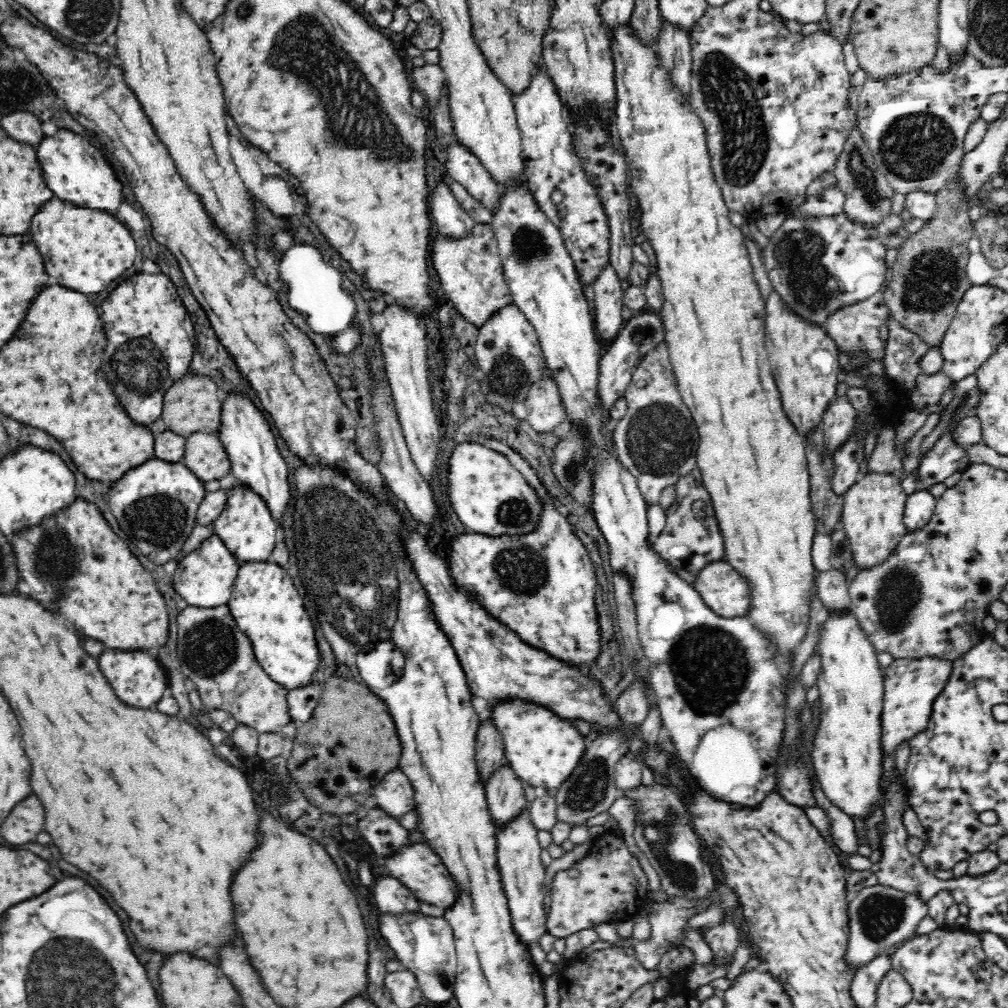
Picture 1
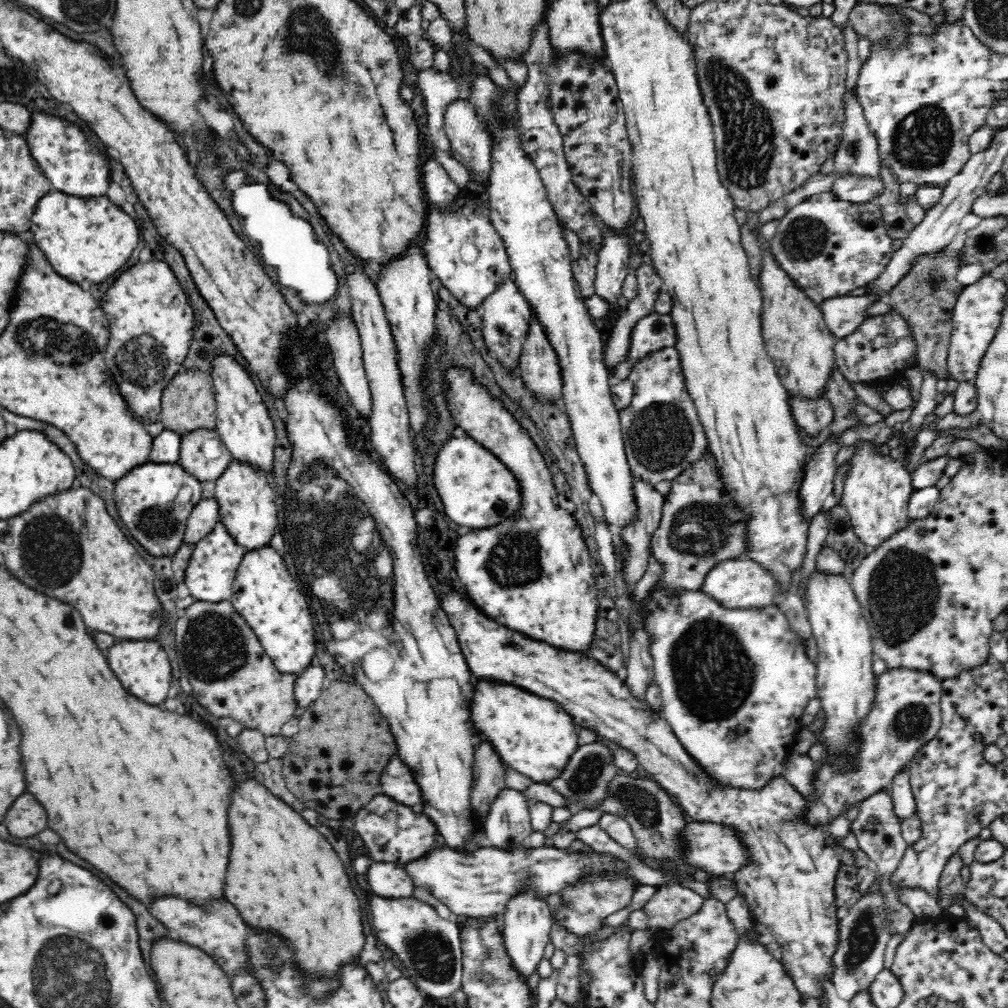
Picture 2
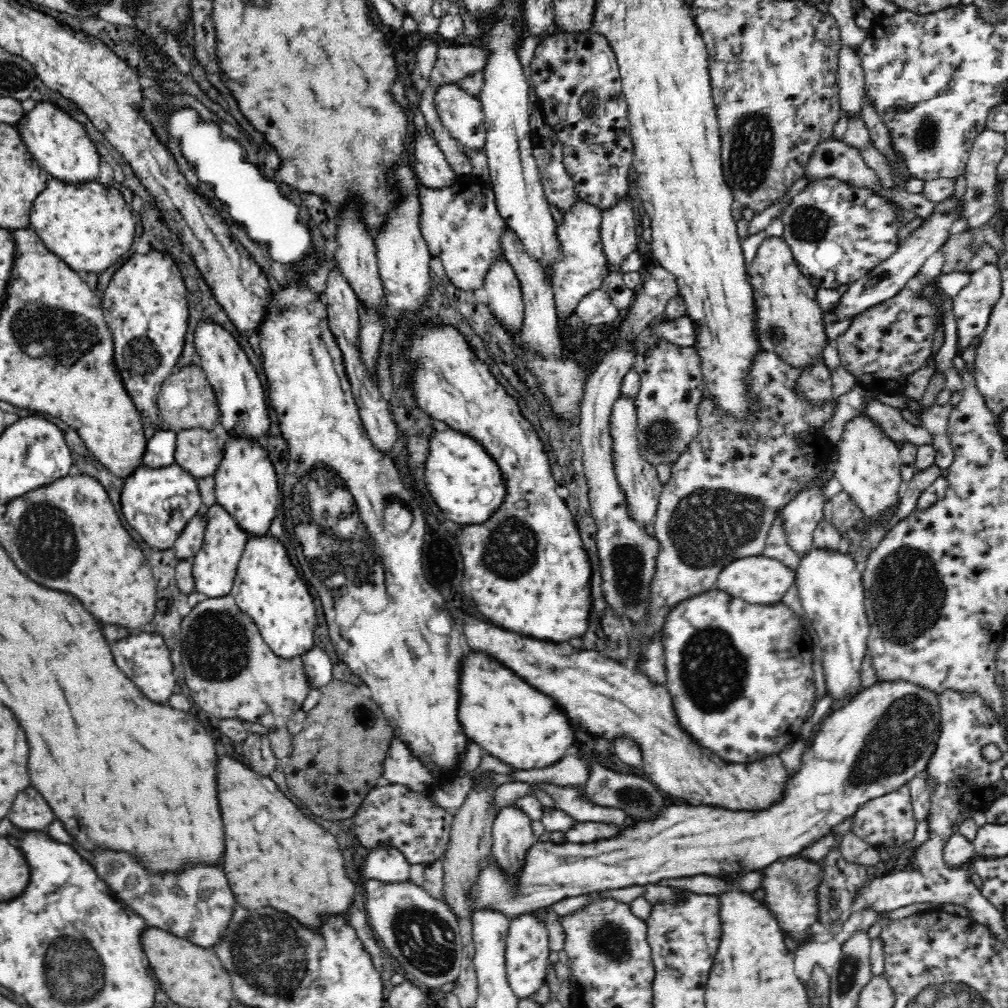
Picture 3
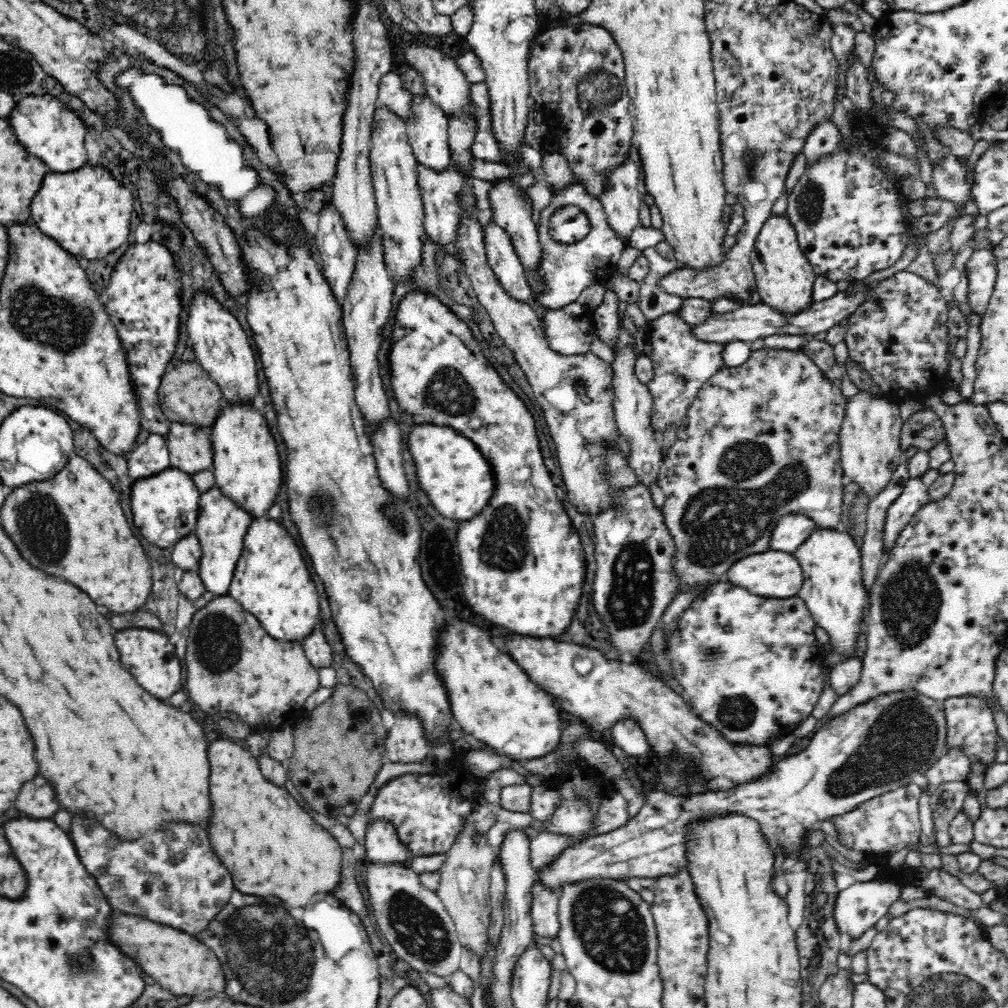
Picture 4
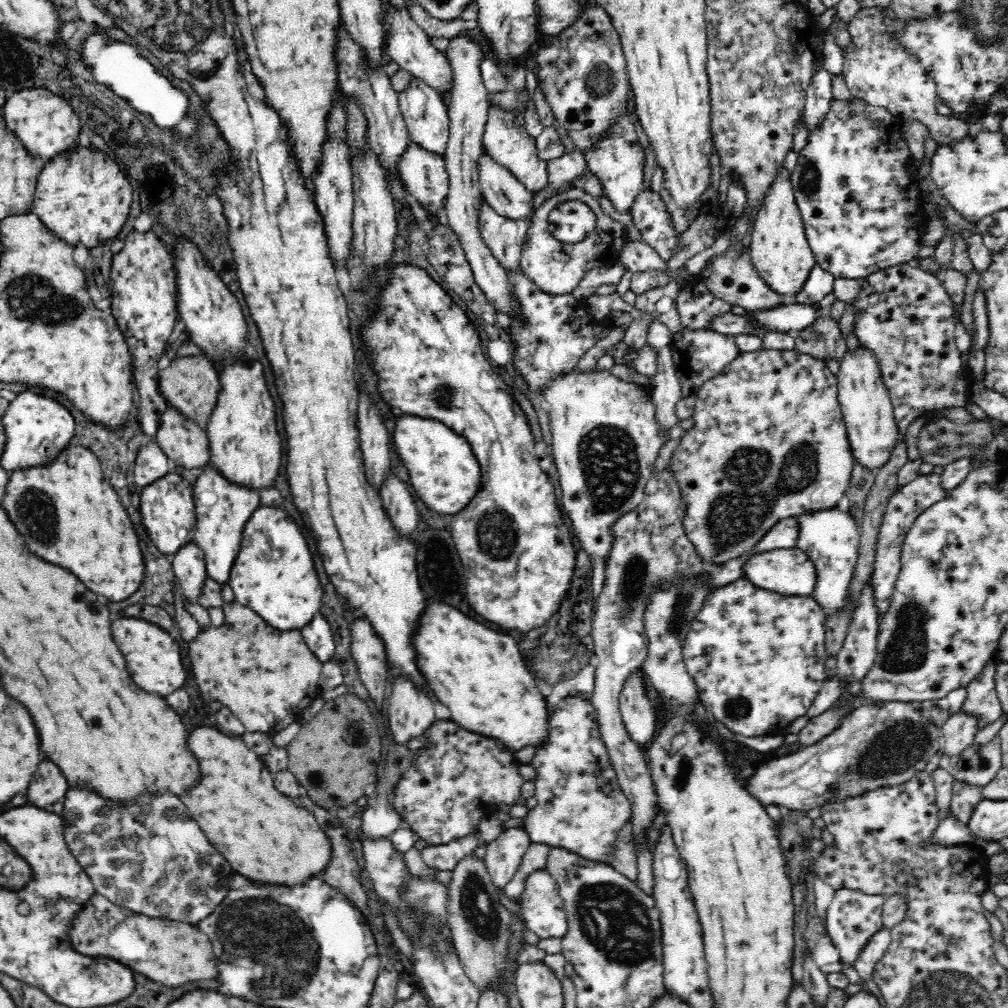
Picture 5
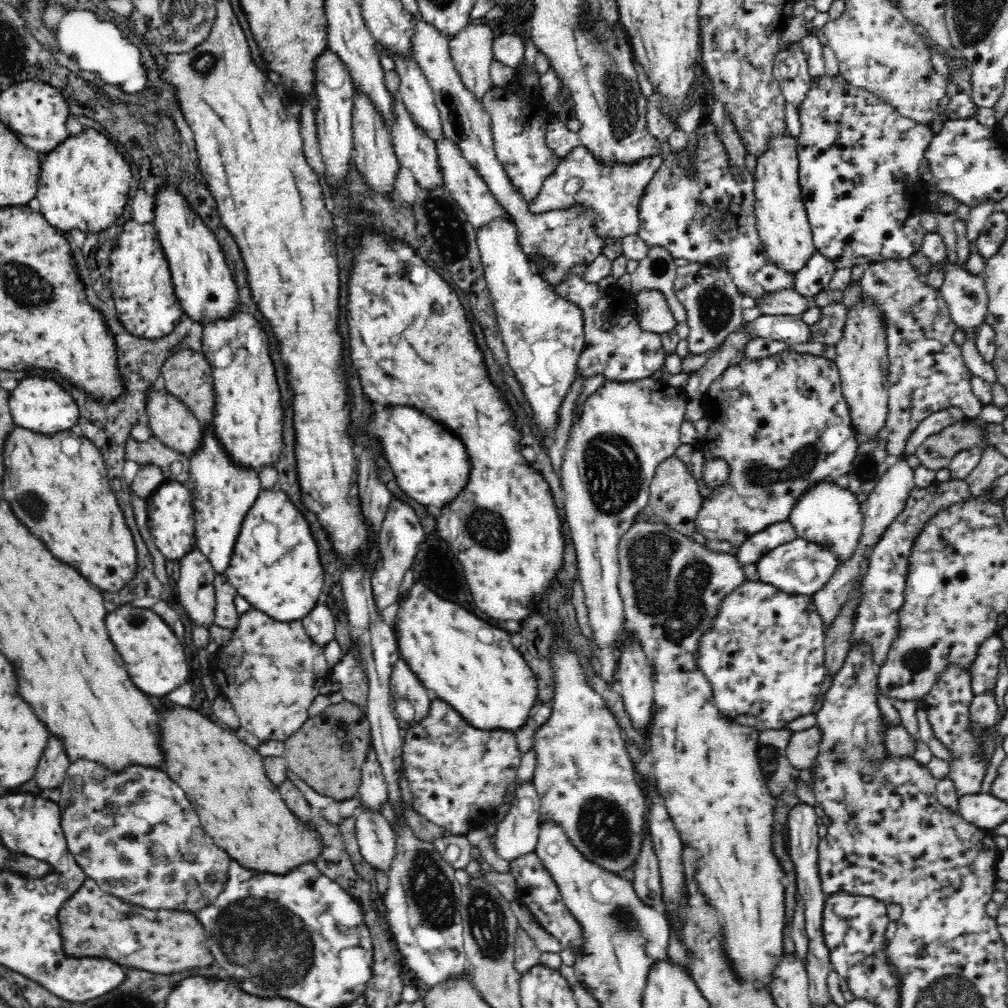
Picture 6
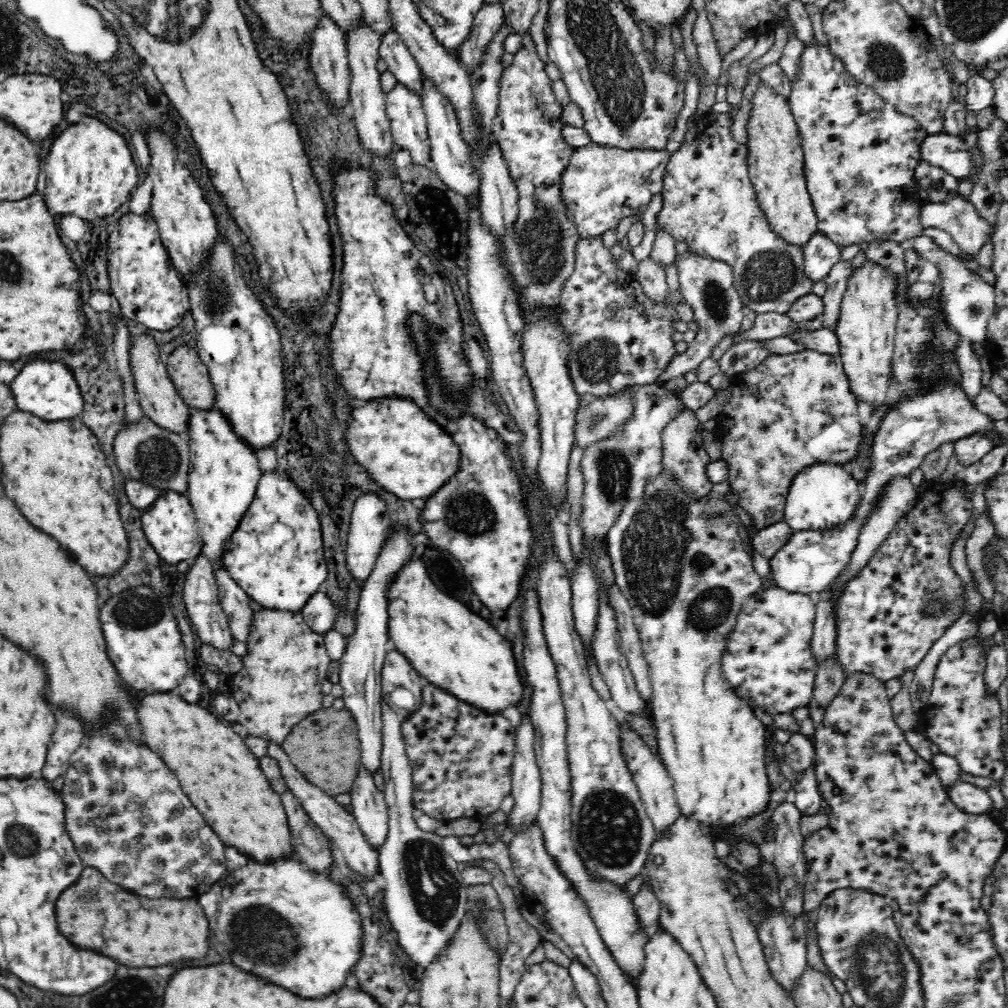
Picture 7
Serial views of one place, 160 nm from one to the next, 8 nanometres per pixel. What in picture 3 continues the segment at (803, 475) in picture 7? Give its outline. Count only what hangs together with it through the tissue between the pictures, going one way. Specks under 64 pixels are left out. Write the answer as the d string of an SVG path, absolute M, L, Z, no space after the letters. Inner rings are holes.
M813 547L799 560L795 578L802 608L819 638L826 691L834 701L851 701L862 690L862 661L867 655L871 631L864 606L861 572L852 555Z

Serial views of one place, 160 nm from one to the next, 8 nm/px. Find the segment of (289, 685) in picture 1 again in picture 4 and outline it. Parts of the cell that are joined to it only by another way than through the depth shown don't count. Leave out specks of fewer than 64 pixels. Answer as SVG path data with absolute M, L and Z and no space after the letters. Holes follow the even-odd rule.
M254 520L229 586L229 595L252 613L276 641L300 641L316 630L320 604L298 542L274 520Z

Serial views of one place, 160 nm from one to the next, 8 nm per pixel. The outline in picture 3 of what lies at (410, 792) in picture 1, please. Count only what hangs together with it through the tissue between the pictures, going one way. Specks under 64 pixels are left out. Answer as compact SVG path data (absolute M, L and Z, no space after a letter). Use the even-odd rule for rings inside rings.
M396 738L383 760L382 776L390 785L404 785L416 793L429 792L432 784L432 773L426 765L420 764L420 759L412 756L405 742Z

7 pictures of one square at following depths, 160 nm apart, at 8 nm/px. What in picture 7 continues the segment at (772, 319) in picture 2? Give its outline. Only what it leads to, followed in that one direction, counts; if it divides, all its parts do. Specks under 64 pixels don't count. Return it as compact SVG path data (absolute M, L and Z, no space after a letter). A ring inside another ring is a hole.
M764 84L758 86L756 98L752 102L748 125L748 170L755 186L759 206L767 216L771 230L786 243L803 248L817 232L818 219L811 195L808 194L804 176L802 150L799 130L790 114L786 97L774 94Z

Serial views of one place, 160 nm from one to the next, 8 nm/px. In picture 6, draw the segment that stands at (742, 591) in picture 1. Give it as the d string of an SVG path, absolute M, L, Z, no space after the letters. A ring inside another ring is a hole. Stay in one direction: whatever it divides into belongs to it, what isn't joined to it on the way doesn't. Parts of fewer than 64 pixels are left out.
M796 537L792 542L777 546L755 564L758 580L788 594L813 595L826 586L839 566L838 555L828 547Z

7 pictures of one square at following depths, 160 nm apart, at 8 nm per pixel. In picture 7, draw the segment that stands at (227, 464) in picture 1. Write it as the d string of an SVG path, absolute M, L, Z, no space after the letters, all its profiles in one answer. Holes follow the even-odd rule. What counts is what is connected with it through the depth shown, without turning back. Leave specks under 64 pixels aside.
M154 333L132 334L132 346L130 346L129 354L132 357L130 368L134 372L140 396L139 404L144 416L166 431L186 436L189 430L189 417L193 410L183 401L172 383L172 379L168 377L167 365L164 365L160 359L159 346Z

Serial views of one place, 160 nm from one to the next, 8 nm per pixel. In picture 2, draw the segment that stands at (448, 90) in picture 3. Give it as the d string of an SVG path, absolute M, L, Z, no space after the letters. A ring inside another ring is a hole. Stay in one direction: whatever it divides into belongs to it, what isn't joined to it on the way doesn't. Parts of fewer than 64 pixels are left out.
M466 99L456 100L445 109L445 131L450 141L450 155L467 168L470 176L474 175L472 180L487 186L492 168L492 142L484 129L484 123L478 119L474 107Z

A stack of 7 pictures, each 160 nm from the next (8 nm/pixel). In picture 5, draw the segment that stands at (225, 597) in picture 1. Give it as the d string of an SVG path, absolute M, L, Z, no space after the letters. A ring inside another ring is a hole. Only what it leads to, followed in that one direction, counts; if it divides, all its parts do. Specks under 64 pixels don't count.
M204 467L204 472L200 476L197 475L198 480L196 480L196 484L193 484L193 501L197 518L193 542L204 553L206 575L222 585L229 580L236 554L240 552L242 530L258 506L260 494L252 488L230 482L218 472L218 468L214 470L214 468Z

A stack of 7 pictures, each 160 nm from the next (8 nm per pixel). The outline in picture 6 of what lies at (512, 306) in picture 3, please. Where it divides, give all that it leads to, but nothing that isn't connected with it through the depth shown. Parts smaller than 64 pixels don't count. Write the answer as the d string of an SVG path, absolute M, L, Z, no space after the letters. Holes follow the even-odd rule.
M446 137L437 140L435 143L444 177L444 185L450 188L457 204L462 207L462 211L466 214L467 222L470 222L475 230L480 230L481 227L488 226L489 223L496 219L504 219L507 213L499 207L494 195L488 190L488 185L476 173L476 169L468 163L458 145ZM578 145L561 158L555 172L543 182L543 188L539 190L539 196L534 204L529 206L529 212L533 216L554 208L570 208L578 203L598 213L596 218L598 235L622 239L624 236L637 234L640 226L640 198L662 161L662 157L656 155L640 159L631 165L610 165L596 161L586 147Z

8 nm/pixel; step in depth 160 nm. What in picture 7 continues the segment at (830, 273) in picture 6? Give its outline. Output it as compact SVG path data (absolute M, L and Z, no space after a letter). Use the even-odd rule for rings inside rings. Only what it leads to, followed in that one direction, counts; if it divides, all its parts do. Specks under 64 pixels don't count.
M815 233L812 240L802 250L804 273L813 284L825 281L830 270L841 264L841 250L820 234Z

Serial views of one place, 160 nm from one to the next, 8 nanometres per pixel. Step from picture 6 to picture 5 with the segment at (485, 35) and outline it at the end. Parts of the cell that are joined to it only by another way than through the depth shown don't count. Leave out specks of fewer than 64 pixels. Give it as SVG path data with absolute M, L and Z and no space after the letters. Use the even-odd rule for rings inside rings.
M463 34L451 39L445 54L453 68L453 89L451 90L450 104L447 105L449 118L449 134L447 147L443 156L447 175L449 176L449 193L446 198L447 223L456 234L466 261L470 264L474 282L486 300L498 313L510 316L514 310L513 289L510 288L507 271L500 266L498 259L492 255L480 235L480 207L482 196L479 187L478 159L484 154L482 144L483 132L487 120L488 103L487 88L480 77L480 62L484 60L482 48Z

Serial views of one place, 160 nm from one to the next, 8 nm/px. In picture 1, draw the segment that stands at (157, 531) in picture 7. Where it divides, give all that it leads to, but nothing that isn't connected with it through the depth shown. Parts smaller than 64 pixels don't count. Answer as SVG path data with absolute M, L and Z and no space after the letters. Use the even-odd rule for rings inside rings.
M148 460L144 466L128 470L124 478L120 478L110 490L110 510L118 520L120 528L128 536L128 540L136 546L140 554L144 554L150 562L164 565L174 561L182 554L184 543L197 525L197 508L205 494L204 482L192 474L184 464L170 464L164 460Z

